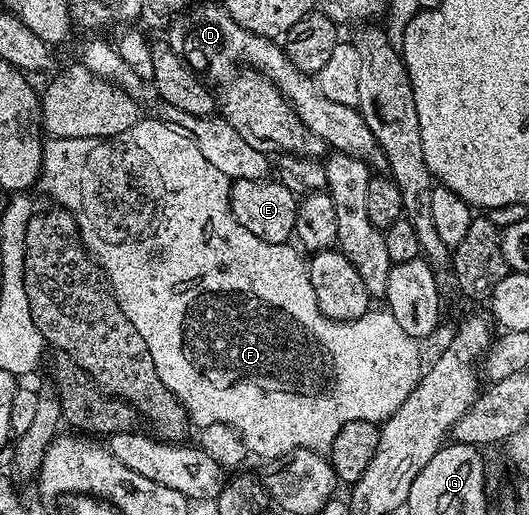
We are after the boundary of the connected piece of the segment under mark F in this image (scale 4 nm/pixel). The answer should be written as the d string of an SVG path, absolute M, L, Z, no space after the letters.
M159 116L140 117L137 124L112 138L51 136L43 143L41 187L55 201L52 203L67 210L77 220L79 237L87 247L87 253L106 274L121 312L125 312L125 316L129 316L129 324L141 332L141 340L145 340L145 348L149 348L149 356L153 356L161 384L165 384L165 388L169 388L169 392L173 392L177 401L186 408L188 419L194 425L196 422L199 428L213 424L233 427L248 451L259 458L278 460L295 450L330 451L337 432L341 432L345 424L353 420L382 424L389 416L393 416L393 412L397 412L397 408L401 408L401 404L405 404L405 396L413 392L421 377L420 343L407 335L405 328L393 320L390 310L386 308L372 308L359 318L352 318L350 322L326 318L321 308L317 308L317 296L309 280L307 262L302 258L304 255L287 242L266 242L253 236L249 228L241 228L241 224L237 224L231 215L231 184L232 179L227 178L225 172L217 172L217 168L205 160L201 148L197 148L189 136L177 132Z

